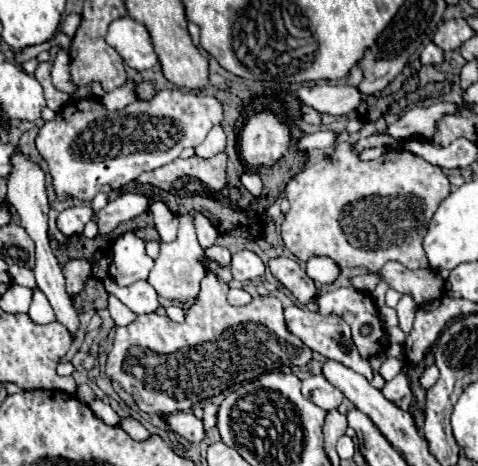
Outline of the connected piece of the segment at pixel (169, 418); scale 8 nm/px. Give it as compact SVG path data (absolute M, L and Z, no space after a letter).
M177 412L177 414L165 414L163 420L167 422L167 426L183 436L189 442L201 442L205 438L205 430L203 430L203 422L199 418L195 418L191 412Z

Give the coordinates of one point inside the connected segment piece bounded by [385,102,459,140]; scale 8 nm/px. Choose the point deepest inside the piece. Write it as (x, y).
(420, 121)

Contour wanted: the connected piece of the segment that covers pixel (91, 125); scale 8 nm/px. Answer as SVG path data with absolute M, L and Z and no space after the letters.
M177 88L157 90L157 94L151 96L149 100L137 98L123 110L115 110L115 112L107 110L99 102L99 98L71 100L69 104L65 104L65 108L61 108L61 112L57 112L57 116L51 122L45 122L39 128L35 146L49 166L57 200L63 202L67 198L75 198L75 200L89 202L95 198L97 192L119 190L127 182L135 180L141 172L149 172L169 164L171 160L179 158L183 148L197 148L205 140L207 132L215 124L221 124L221 118L223 118L223 108L217 98L205 94L181 92Z

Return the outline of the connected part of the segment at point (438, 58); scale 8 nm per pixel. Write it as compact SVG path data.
M429 42L423 52L421 52L421 64L441 64L443 62L443 50L439 46L435 46L433 42Z

